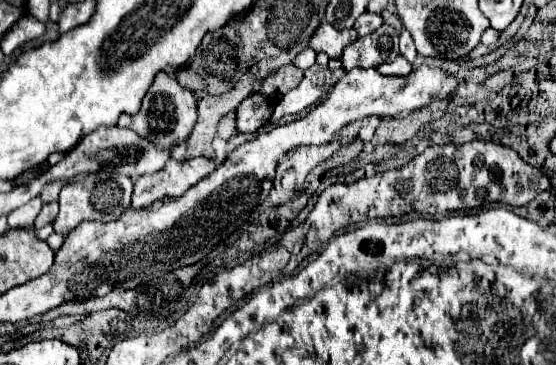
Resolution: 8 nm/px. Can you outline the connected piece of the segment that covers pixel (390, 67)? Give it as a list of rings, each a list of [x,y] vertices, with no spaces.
[[[398,55],[394,61],[382,63],[378,67],[380,75],[408,75],[408,71],[412,71],[412,65],[408,59],[404,59],[402,55]]]

